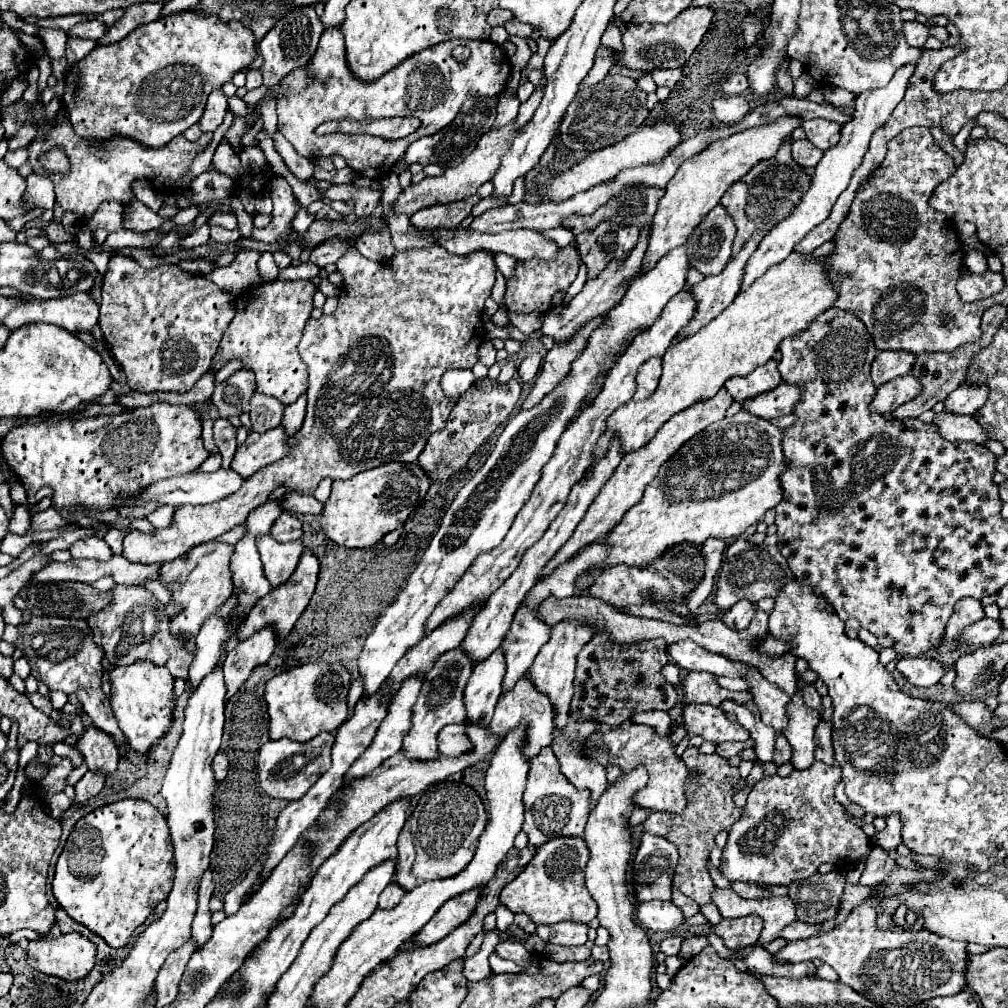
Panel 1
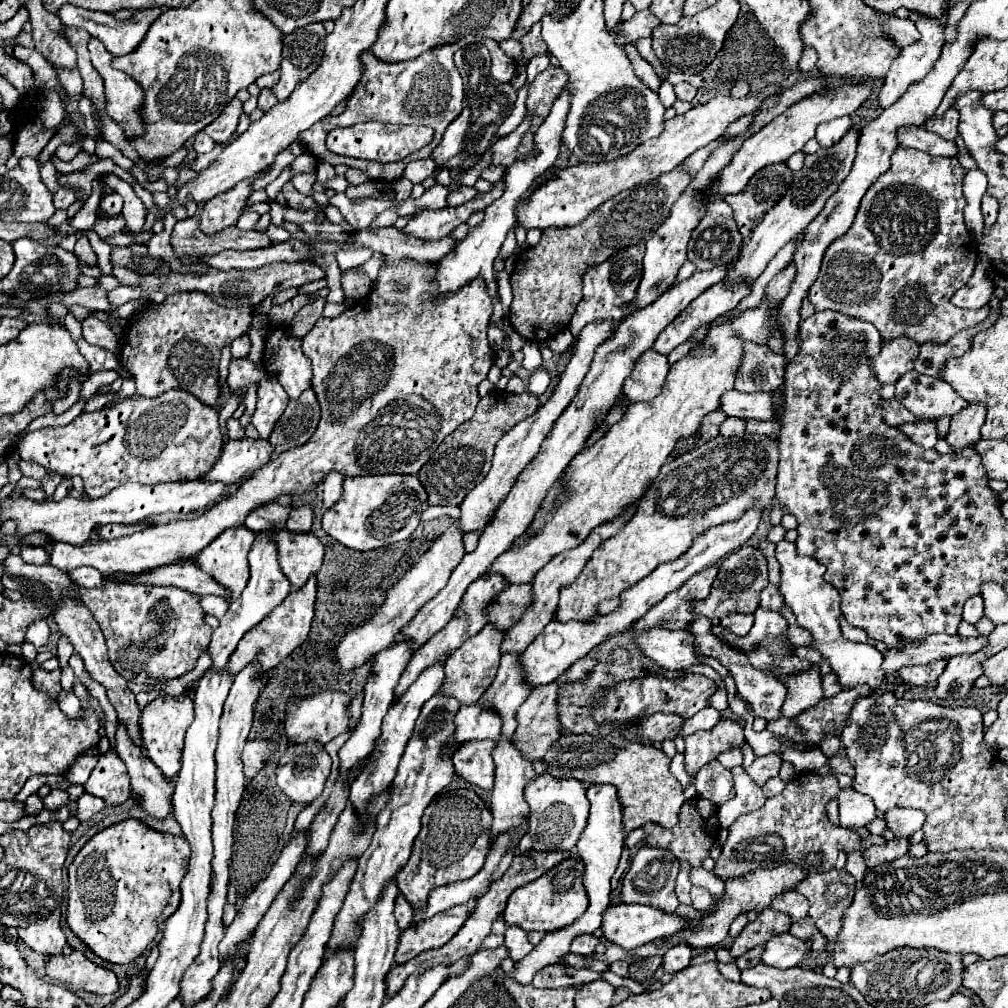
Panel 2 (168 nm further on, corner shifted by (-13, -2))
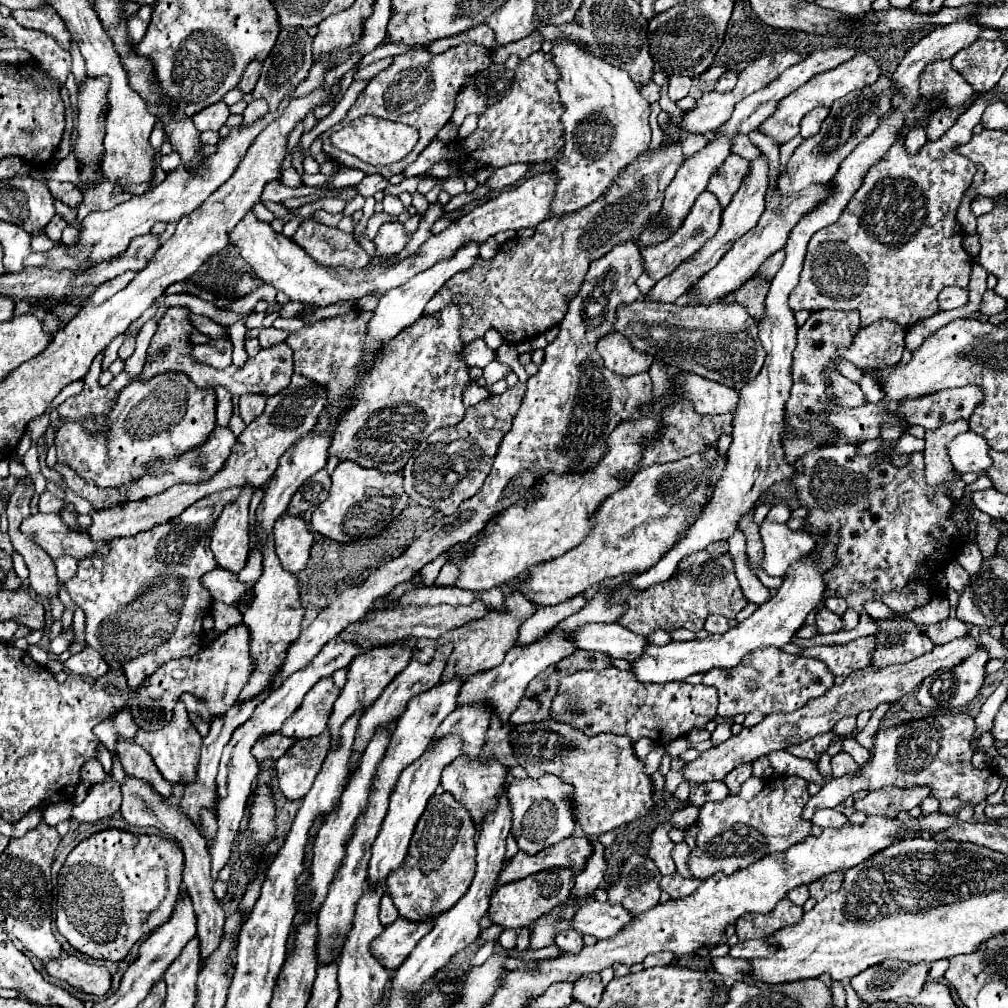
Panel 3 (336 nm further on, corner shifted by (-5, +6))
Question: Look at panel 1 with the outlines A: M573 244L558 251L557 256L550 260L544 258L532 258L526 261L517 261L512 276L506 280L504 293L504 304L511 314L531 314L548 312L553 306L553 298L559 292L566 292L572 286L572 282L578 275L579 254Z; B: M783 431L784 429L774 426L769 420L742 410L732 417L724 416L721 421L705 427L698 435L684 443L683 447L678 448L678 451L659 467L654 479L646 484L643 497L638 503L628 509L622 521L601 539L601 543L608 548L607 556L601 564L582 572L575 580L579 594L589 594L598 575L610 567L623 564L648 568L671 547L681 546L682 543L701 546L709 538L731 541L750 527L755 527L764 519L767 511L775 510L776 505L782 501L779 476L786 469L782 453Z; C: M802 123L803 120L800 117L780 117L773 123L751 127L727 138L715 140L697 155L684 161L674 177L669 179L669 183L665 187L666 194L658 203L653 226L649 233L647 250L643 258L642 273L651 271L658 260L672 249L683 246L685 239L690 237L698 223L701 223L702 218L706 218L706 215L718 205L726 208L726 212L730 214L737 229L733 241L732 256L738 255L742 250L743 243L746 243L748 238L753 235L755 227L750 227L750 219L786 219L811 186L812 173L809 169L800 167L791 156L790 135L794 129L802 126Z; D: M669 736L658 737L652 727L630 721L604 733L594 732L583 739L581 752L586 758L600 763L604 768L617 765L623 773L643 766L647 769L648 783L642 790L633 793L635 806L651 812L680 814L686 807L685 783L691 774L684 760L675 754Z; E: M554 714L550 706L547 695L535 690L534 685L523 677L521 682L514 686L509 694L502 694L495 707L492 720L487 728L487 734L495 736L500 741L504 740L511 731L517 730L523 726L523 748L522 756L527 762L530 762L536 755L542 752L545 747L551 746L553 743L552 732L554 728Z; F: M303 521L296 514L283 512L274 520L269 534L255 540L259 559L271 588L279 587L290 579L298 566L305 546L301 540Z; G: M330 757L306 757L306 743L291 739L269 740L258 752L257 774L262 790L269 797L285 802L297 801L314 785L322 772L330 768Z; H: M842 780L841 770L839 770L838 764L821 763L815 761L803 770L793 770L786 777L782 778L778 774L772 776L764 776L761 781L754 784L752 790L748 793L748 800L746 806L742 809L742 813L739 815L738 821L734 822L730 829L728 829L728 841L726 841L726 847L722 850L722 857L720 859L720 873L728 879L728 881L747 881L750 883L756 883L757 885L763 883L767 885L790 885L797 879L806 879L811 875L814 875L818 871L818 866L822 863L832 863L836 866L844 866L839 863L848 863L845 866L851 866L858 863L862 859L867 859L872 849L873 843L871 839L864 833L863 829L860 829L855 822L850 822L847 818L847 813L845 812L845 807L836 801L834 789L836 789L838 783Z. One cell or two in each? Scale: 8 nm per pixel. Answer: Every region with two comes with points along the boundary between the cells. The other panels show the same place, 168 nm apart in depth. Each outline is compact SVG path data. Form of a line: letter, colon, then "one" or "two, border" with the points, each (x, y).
A: one
B: one
C: two, border (789, 138), (781, 143), (774, 154), (754, 164), (737, 180), (722, 195), (719, 204)
D: one
E: one
F: two, border (268, 534), (280, 542), (300, 539)
G: one
H: one

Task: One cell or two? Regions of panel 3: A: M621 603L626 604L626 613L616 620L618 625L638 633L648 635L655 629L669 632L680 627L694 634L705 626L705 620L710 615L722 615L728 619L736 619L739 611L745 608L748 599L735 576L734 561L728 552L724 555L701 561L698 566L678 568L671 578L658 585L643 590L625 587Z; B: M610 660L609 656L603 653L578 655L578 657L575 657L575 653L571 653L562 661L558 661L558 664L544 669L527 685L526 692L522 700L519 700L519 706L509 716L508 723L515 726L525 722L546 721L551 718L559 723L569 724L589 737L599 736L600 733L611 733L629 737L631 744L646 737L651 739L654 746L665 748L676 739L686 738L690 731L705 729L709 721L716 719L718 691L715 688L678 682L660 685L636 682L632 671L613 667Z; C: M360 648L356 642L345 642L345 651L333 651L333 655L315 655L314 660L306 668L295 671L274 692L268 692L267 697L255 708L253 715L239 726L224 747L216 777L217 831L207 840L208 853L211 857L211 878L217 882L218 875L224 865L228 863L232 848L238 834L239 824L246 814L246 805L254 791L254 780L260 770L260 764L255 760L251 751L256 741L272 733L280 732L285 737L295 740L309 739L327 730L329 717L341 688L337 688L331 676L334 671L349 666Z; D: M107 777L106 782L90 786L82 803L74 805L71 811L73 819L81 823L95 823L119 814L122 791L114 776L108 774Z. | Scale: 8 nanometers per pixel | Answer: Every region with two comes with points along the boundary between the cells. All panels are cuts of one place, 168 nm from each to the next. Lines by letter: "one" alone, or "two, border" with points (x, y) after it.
A: one
B: two, border (611, 666), (600, 670), (582, 669), (565, 676), (558, 683), (550, 702), (550, 717)
C: two, border (330, 676), (323, 676), (304, 695), (300, 704), (282, 723), (280, 731)
D: one

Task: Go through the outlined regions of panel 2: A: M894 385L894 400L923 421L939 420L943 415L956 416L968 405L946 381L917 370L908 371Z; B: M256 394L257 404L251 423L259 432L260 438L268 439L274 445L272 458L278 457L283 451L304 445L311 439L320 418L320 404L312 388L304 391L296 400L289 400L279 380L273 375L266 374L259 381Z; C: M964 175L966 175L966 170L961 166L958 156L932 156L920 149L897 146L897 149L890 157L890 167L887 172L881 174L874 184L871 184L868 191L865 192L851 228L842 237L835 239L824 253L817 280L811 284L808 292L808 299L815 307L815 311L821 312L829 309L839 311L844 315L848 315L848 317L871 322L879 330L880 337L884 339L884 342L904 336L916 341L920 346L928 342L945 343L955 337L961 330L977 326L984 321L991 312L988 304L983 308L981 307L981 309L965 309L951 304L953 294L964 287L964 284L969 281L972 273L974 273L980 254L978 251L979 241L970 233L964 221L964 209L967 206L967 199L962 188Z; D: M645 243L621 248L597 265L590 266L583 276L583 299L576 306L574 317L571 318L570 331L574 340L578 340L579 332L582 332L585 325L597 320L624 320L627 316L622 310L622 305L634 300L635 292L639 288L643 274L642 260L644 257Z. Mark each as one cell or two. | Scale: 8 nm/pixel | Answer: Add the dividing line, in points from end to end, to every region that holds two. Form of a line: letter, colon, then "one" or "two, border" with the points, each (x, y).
A: one
B: two, border (289, 400), (280, 417), (275, 422), (268, 438)
C: one
D: one

